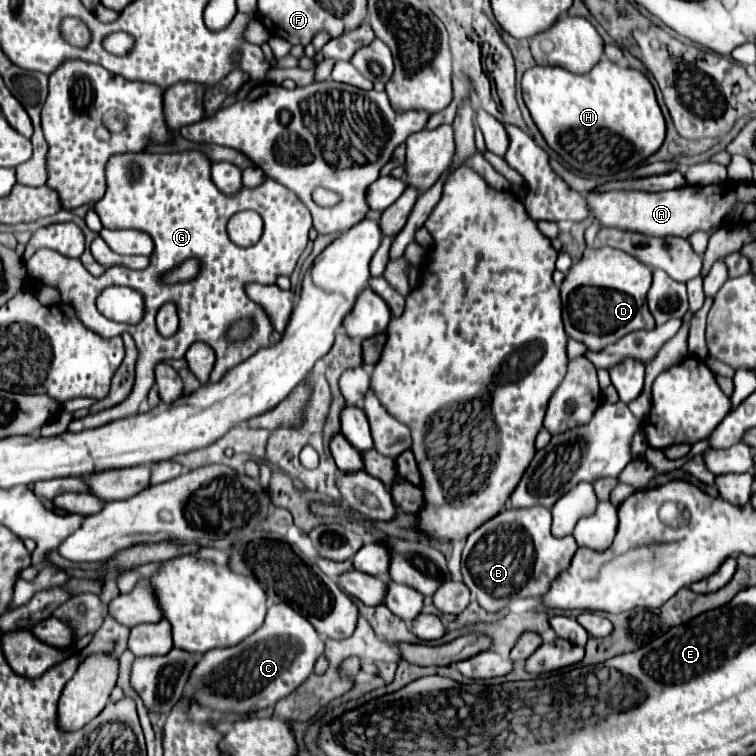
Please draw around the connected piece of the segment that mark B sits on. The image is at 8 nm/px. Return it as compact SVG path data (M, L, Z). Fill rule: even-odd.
M543 506L503 510L473 534L463 548L463 582L477 596L487 612L503 610L513 598L539 596L549 590L553 578L569 568L577 542L573 536L555 538L551 534L551 512ZM471 576L471 578L469 578Z

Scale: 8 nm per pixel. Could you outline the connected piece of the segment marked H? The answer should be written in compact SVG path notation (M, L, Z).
M607 58L587 74L571 74L559 66L533 66L521 86L523 102L549 148L579 172L611 176L629 170L655 154L665 140L665 118L651 82L639 70L621 68Z

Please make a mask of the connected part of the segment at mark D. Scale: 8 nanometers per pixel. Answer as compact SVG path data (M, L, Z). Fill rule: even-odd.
M587 248L583 258L571 266L561 284L563 324L569 338L583 342L589 350L603 350L635 330L653 330L655 320L647 308L651 268L615 248Z

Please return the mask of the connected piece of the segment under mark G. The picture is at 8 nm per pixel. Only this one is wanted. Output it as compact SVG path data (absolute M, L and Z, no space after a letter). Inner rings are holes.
M185 150L177 154L115 154L105 166L105 178L107 192L95 204L95 212L99 214L105 228L133 228L147 232L153 240L149 266L144 270L113 266L105 268L105 272L95 278L83 268L79 260L69 260L53 250L39 250L33 256L33 262L27 262L27 272L33 278L43 280L43 284L59 288L61 300L75 306L81 322L87 328L103 338L113 338L129 332L139 350L137 380L129 398L109 410L101 410L99 414L89 414L85 418L73 420L69 424L69 432L97 428L107 422L137 414L141 402L147 398L147 392L153 386L155 364L161 360L183 358L191 342L205 342L215 350L217 362L209 378L213 383L219 382L227 370L253 356L259 348L269 346L269 334L273 332L273 326L265 312L255 302L245 298L245 284L275 284L277 276L289 276L309 242L311 230L309 208L297 198L297 194L271 178L267 178L253 190L243 188L237 196L225 196L223 192L219 192L211 180L211 160L199 150ZM135 162L141 166L141 178L137 182L131 182L129 168ZM241 210L255 210L265 222L261 242L249 248L235 246L227 236L229 218ZM187 258L201 260L201 272L197 278L173 286L159 282L161 274L179 266ZM107 286L129 286L145 296L145 314L139 324L119 324L105 320L105 316L97 312L95 298ZM167 302L173 302L177 306L179 316L179 330L171 338L163 338L155 328L155 314ZM239 318L249 318L255 324L253 334L245 342L229 342L229 326L233 326L233 322L239 322Z

